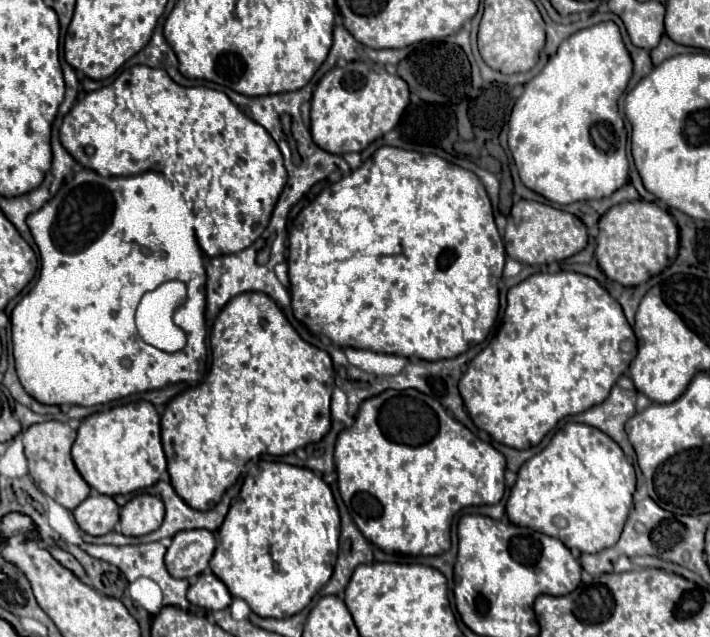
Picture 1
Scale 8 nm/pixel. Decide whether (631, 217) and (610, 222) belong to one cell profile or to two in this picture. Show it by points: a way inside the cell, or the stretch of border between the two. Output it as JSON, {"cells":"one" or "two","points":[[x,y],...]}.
{"cells":"one","points":[[619,217]]}

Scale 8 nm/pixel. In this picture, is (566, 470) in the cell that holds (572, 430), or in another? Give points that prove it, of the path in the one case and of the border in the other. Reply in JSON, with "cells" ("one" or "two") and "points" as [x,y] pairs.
{"cells":"one","points":[[565,453],[566,464]]}

